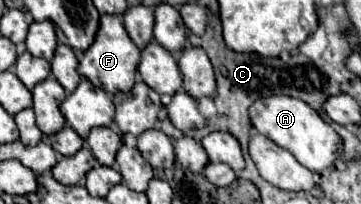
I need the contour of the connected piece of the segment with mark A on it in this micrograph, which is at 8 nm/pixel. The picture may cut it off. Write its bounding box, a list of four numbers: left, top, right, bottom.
[249,95,343,173]

